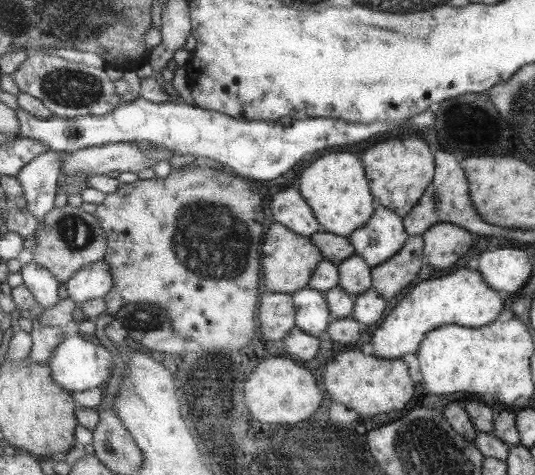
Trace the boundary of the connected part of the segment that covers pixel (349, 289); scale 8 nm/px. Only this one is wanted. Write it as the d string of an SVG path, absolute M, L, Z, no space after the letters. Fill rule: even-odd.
M351 255L337 266L338 285L347 294L359 295L371 289L370 266L359 255Z

